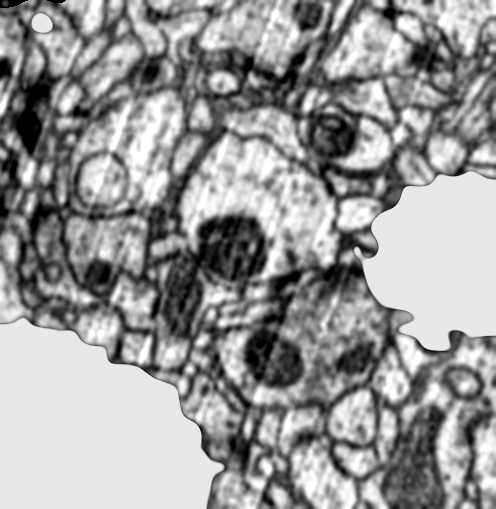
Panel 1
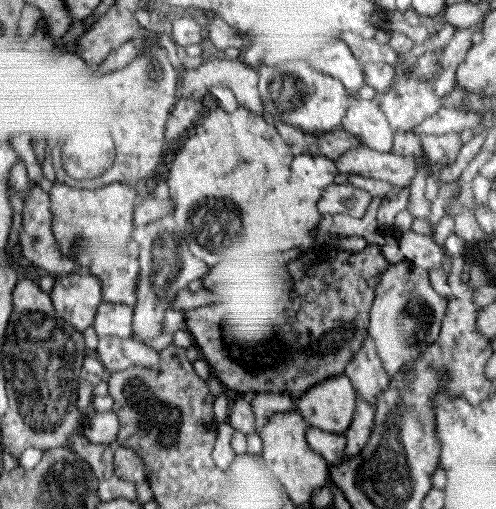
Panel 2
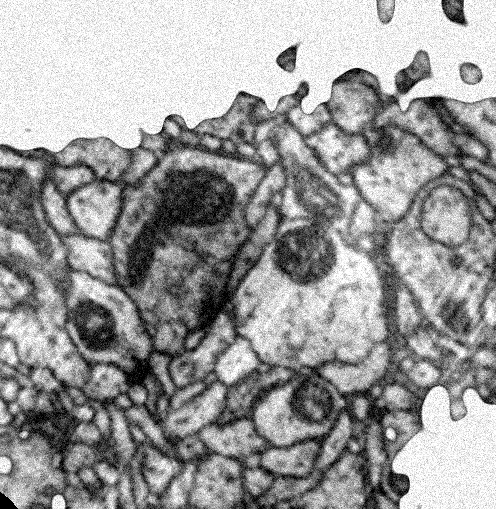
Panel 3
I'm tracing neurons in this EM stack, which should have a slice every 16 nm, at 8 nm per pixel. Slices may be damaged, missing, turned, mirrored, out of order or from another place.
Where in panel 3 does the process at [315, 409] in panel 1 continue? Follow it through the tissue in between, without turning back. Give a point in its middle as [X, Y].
[142, 160]

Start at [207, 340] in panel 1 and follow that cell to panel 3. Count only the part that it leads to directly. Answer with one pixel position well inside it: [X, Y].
[267, 155]

